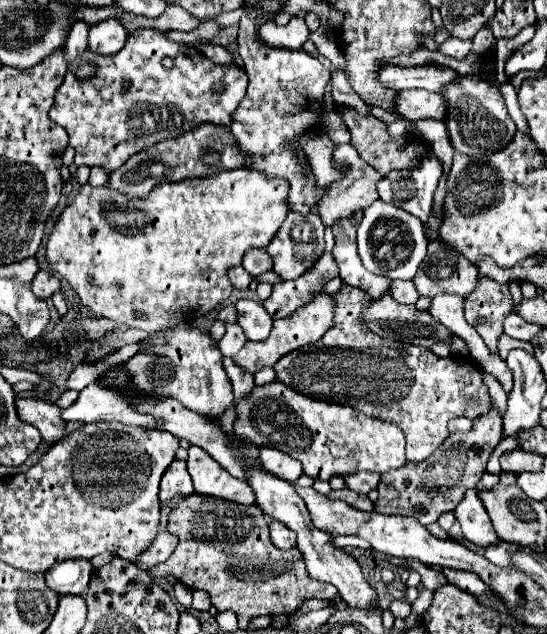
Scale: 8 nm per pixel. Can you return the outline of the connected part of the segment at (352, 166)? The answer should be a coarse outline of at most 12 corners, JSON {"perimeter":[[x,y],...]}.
{"perimeter":[[352,144],[334,148],[348,170],[318,200],[324,226],[378,200],[374,172]]}

